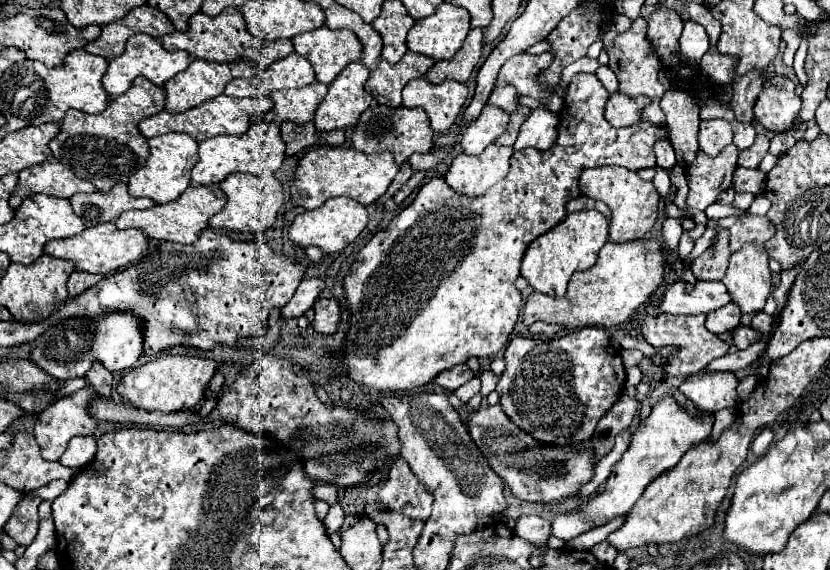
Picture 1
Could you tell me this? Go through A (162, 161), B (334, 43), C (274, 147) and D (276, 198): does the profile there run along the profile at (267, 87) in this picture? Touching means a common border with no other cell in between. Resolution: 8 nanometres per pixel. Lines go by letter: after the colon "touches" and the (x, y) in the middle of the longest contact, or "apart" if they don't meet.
A: apart
B: touches (308, 61)
C: apart
D: apart

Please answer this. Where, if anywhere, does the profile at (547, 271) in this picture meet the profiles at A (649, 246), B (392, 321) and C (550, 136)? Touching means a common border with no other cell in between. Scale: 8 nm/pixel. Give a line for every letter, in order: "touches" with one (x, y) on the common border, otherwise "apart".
A: touches (572, 275)
B: touches (536, 238)
C: apart

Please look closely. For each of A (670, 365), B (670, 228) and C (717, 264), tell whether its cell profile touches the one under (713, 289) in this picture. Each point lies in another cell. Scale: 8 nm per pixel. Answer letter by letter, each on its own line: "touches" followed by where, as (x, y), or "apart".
A: touches (682, 314)
B: touches (688, 281)
C: touches (709, 280)

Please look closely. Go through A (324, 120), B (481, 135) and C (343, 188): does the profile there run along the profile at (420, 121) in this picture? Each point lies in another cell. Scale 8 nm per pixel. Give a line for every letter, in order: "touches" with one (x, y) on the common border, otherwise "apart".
A: touches (362, 114)
B: apart
C: touches (378, 152)

